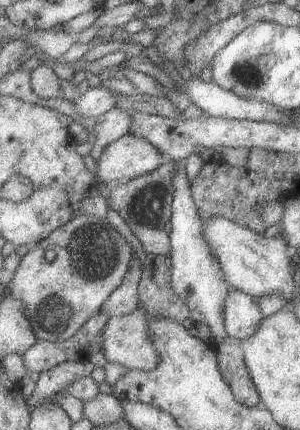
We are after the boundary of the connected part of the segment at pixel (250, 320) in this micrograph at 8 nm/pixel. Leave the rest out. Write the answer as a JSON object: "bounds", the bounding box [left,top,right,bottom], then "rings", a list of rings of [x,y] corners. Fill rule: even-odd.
{"bounds":[223,287,264,340],"rings":[[[231,287],[223,303],[223,319],[228,335],[241,340],[251,337],[264,317],[252,295]]]}

